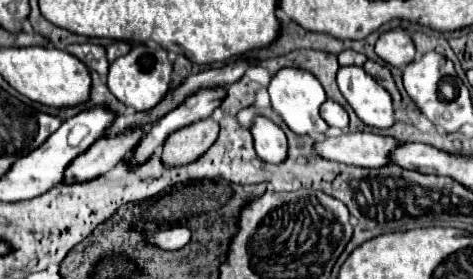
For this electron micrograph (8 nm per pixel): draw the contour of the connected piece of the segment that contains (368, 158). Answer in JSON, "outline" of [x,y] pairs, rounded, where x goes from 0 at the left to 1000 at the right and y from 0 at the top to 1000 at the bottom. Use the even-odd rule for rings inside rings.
{"outline":[[[696,455],[687,495],[662,516],[662,538],[687,573],[751,588],[772,602],[801,602],[822,588],[822,545],[839,516],[844,509],[827,487],[801,487],[780,473],[742,480],[742,473]]]}

